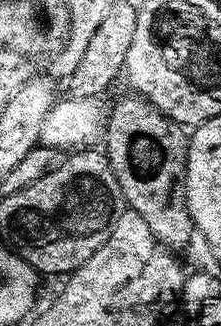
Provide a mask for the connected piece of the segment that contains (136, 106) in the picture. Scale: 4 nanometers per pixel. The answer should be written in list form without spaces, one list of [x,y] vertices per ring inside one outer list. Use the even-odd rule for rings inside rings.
[[[135,92],[125,93],[125,98],[116,102],[113,110],[106,114],[106,133],[103,135],[103,145],[106,147],[108,163],[114,172],[114,180],[118,180],[118,188],[124,197],[127,209],[138,212],[142,220],[146,220],[150,232],[159,242],[173,252],[181,252],[194,239],[194,227],[192,217],[186,208],[186,196],[184,195],[184,173],[186,172],[186,160],[188,159],[189,131],[179,126],[174,120],[170,120],[154,104],[141,98]]]

